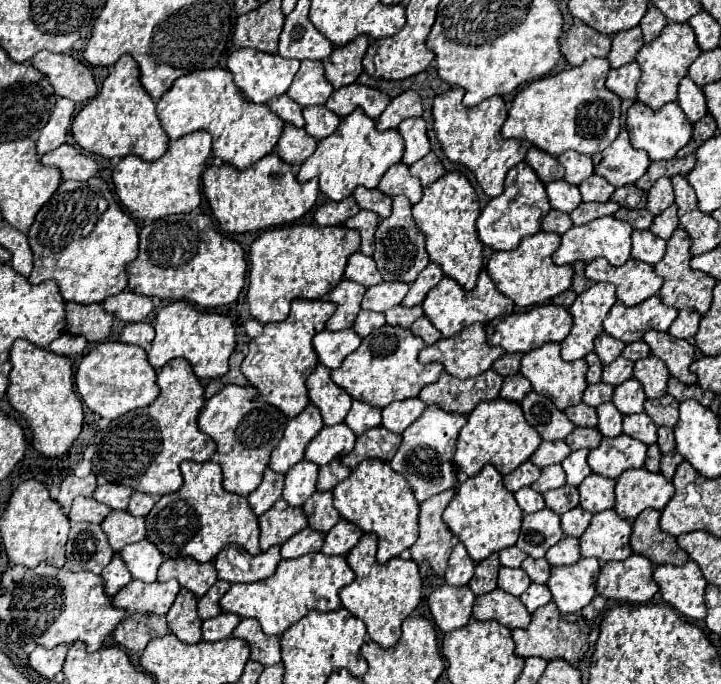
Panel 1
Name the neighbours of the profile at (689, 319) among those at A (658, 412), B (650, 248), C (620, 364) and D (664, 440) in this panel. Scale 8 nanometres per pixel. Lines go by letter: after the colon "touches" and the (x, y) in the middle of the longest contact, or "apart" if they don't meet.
A: apart
B: apart
C: apart
D: apart

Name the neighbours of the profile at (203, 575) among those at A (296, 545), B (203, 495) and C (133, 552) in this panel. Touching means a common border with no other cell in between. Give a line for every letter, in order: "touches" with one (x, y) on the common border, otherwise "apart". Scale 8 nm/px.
A: apart
B: touches (189, 557)
C: touches (158, 568)

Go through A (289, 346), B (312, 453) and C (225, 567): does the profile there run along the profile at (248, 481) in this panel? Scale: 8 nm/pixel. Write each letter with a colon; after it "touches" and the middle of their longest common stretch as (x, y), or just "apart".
A: touches (267, 402)
B: apart
C: apart

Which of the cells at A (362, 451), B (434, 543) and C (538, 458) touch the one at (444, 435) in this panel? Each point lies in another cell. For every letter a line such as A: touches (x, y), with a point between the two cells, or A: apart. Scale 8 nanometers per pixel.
A: touches (397, 448)
B: touches (437, 494)
C: apart

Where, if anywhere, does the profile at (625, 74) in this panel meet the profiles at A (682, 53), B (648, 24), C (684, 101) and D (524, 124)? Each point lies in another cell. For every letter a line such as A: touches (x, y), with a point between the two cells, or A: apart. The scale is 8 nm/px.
A: touches (639, 78)
B: apart
C: apart
D: touches (608, 88)

